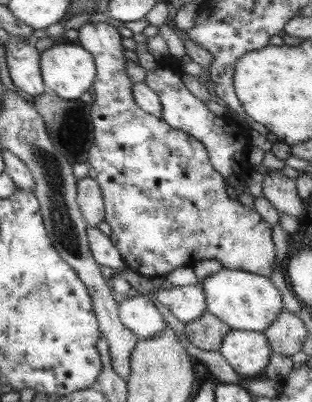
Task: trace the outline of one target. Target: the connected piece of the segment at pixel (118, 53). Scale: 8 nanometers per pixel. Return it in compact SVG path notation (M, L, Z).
M95 16L77 31L79 33L77 43L91 53L96 65L96 78L93 82L95 101L90 105L90 120L94 125L94 144L89 150L87 163L97 171L95 179L98 181L104 197L104 220L111 226L111 241L113 242L113 245L117 246L117 249L123 256L123 261L125 262L127 269L152 279L155 277L167 276L171 271L177 269L177 267L184 265L191 266L199 260L214 259L220 261L222 267L225 269L240 269L265 277L272 274L276 268L276 253L275 244L272 240L272 227L266 221L263 221L262 217L254 209L251 210L251 208L245 208L239 199L232 200L229 197L227 189L225 188L226 180L223 179L222 175L217 173L216 169L213 169L207 148L200 141L197 141L197 139L191 137L188 133L183 133L178 129L169 127L161 117L158 118L150 115L137 106L132 92L133 83L125 70L125 63L127 63L128 59L125 58L125 48L121 42L123 37L121 37L118 29L109 24L104 17Z

